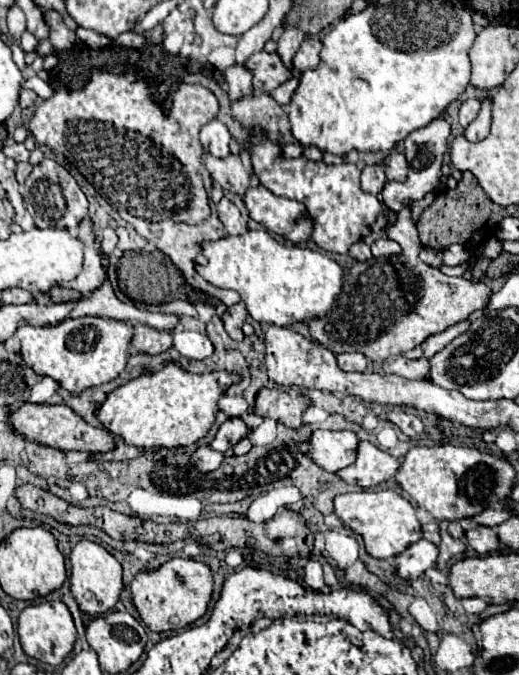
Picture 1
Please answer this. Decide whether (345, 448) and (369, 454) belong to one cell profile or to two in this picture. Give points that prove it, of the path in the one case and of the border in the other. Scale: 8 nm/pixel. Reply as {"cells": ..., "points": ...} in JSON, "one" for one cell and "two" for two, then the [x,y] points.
{"cells":"two","points":[[336,474],[337,472],[340,472],[342,469],[348,468],[348,465],[352,465],[352,463],[356,462],[358,445],[360,444],[361,440]]}

